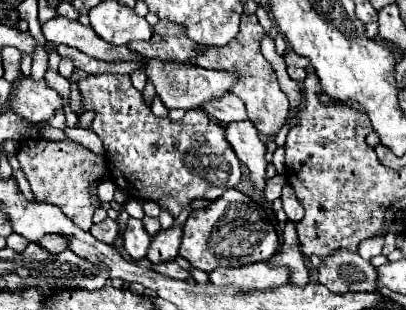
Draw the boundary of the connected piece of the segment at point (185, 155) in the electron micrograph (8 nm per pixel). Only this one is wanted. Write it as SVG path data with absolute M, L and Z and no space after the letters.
M90 75L80 81L80 91L84 97L84 111L96 111L92 121L92 131L104 141L106 147L106 167L112 181L130 197L138 201L156 201L160 207L168 209L174 217L194 199L218 199L226 189L236 187L242 169L236 153L224 137L224 127L216 123L204 109L190 109L180 121L156 117L148 105L144 105L142 93L134 89L130 75Z

